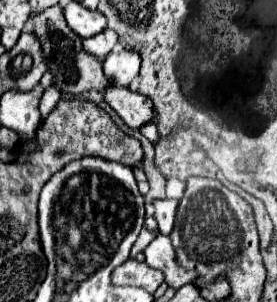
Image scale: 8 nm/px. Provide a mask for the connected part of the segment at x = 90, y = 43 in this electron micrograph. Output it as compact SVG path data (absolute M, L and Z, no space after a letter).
M106 28L100 34L96 34L92 38L86 38L84 40L84 50L90 52L92 56L96 56L98 60L104 60L112 52L116 42L118 42L118 34L114 34L114 30Z

